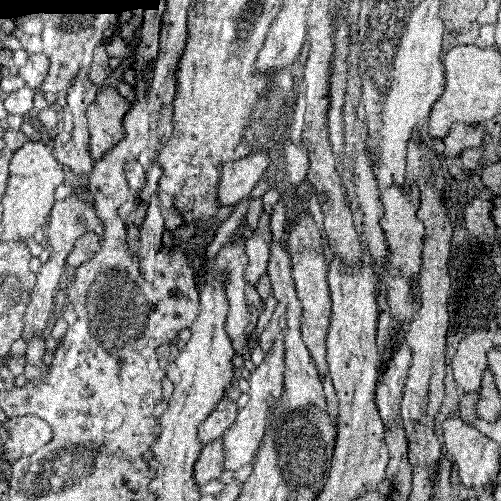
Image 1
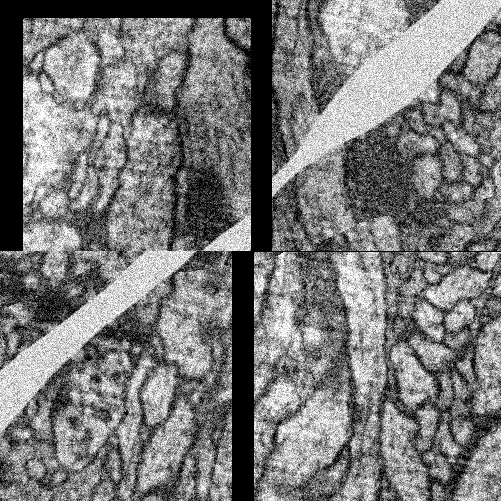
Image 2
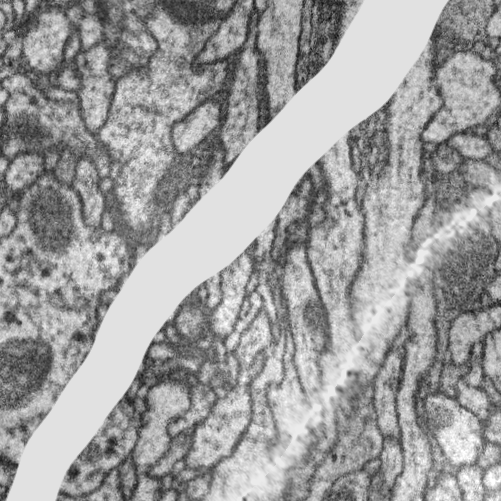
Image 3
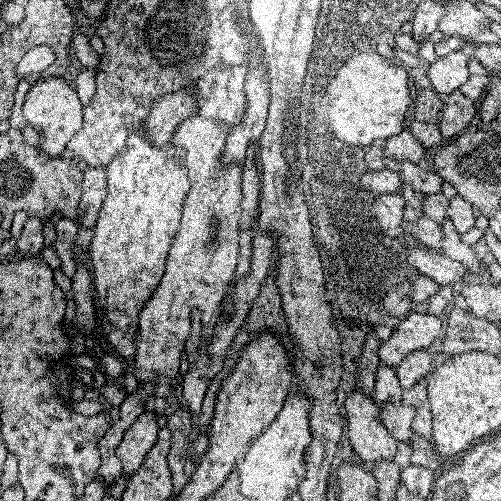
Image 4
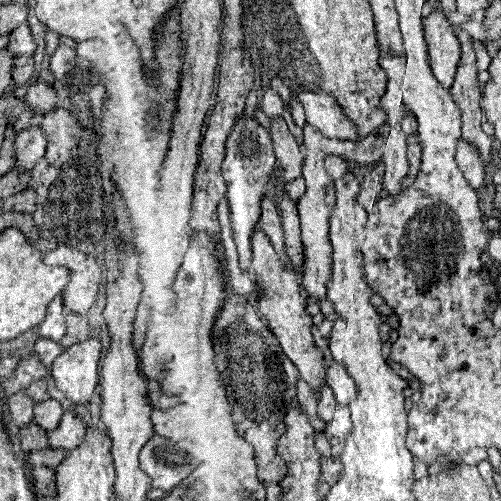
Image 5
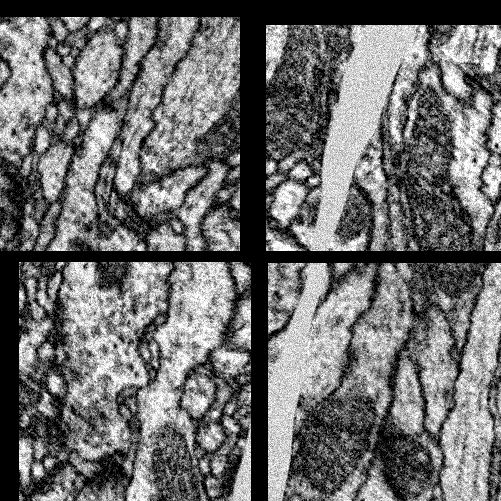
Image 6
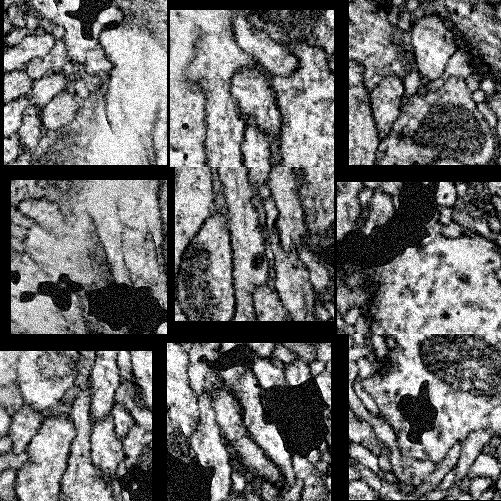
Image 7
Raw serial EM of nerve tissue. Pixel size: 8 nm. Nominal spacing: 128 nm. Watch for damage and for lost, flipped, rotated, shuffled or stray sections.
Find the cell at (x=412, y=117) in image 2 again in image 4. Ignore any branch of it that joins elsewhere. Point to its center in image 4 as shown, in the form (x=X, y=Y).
(x=375, y=157)

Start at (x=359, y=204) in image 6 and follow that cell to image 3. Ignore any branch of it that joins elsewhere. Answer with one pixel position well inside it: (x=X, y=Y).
(x=307, y=320)

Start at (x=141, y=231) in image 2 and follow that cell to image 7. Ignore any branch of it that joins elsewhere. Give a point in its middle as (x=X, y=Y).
(x=322, y=148)

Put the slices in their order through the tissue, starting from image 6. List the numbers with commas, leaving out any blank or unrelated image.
6, 5, 1, 3, 7, 4, 2

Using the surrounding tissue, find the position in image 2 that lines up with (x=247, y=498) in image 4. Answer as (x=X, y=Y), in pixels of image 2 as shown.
(x=293, y=448)

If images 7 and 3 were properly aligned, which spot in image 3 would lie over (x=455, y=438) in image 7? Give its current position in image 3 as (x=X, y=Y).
(x=17, y=448)

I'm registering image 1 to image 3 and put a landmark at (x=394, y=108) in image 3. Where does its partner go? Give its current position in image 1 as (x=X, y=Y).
(x=391, y=109)

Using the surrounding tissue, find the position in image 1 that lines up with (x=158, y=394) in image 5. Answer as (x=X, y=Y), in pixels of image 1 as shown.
(x=400, y=482)

